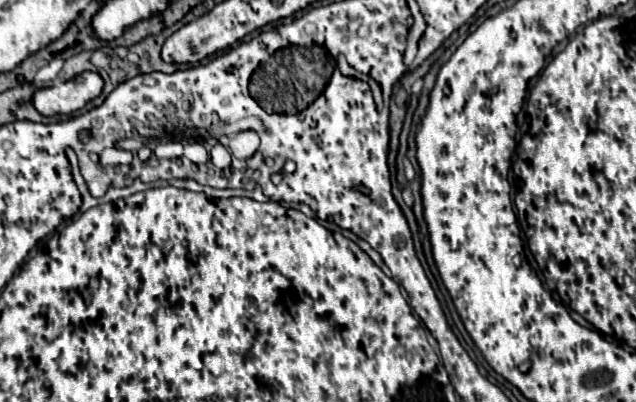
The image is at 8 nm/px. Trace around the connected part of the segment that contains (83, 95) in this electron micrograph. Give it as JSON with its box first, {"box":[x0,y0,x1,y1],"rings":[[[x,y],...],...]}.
{"box":[32,71,102,117],"rings":[[[84,71],[82,75],[58,83],[54,87],[38,89],[32,97],[32,103],[38,113],[52,117],[56,115],[68,115],[78,109],[82,109],[88,101],[100,95],[102,91],[102,77],[94,71]]]}

